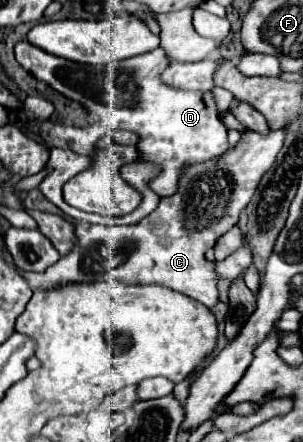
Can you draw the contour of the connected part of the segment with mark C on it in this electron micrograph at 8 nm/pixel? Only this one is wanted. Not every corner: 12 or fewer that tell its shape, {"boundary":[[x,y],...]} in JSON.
{"boundary":[[287,128],[187,166],[133,226],[75,224],[29,286],[161,284],[217,304],[205,252],[237,224]]}

